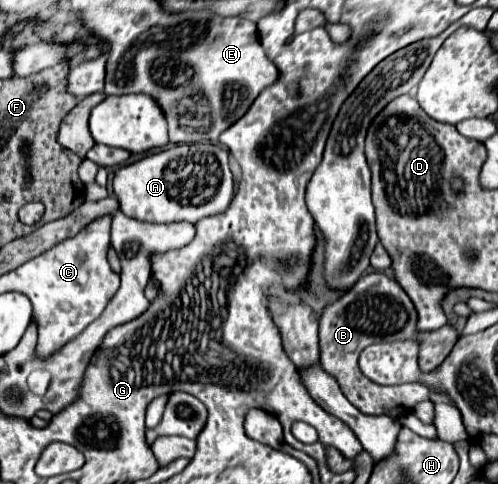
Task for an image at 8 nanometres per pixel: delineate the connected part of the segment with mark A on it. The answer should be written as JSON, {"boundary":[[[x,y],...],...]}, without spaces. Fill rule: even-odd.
{"boundary":[[[214,143],[180,145],[148,155],[132,165],[120,167],[114,175],[114,193],[120,211],[138,221],[198,223],[204,217],[222,213],[234,197],[234,179],[228,167],[228,151]]]}

